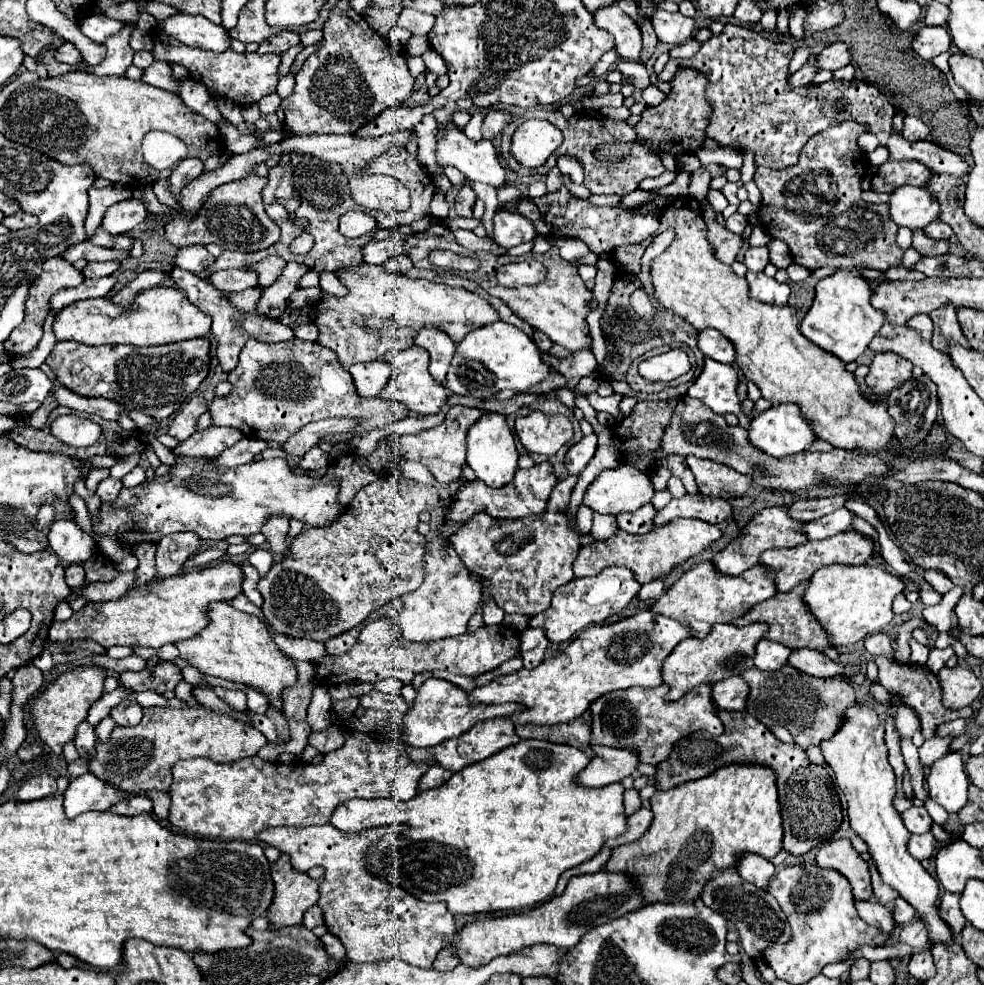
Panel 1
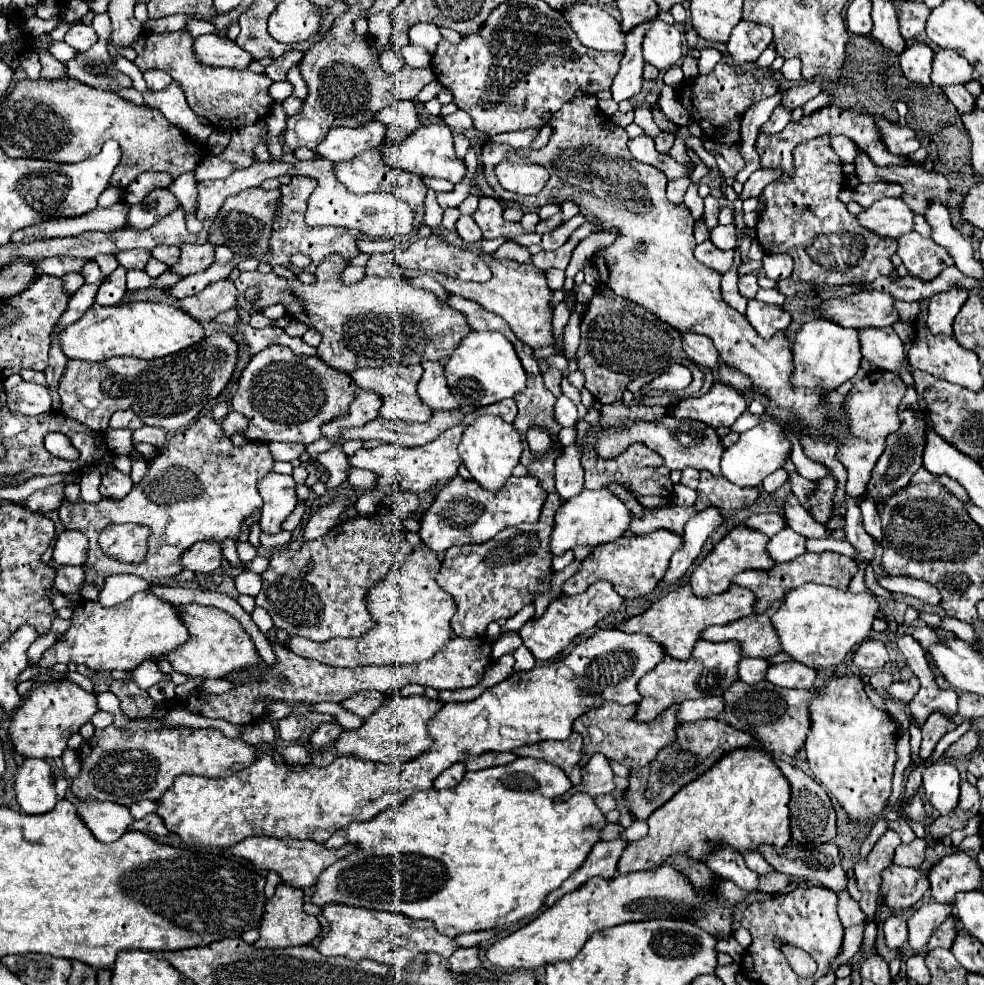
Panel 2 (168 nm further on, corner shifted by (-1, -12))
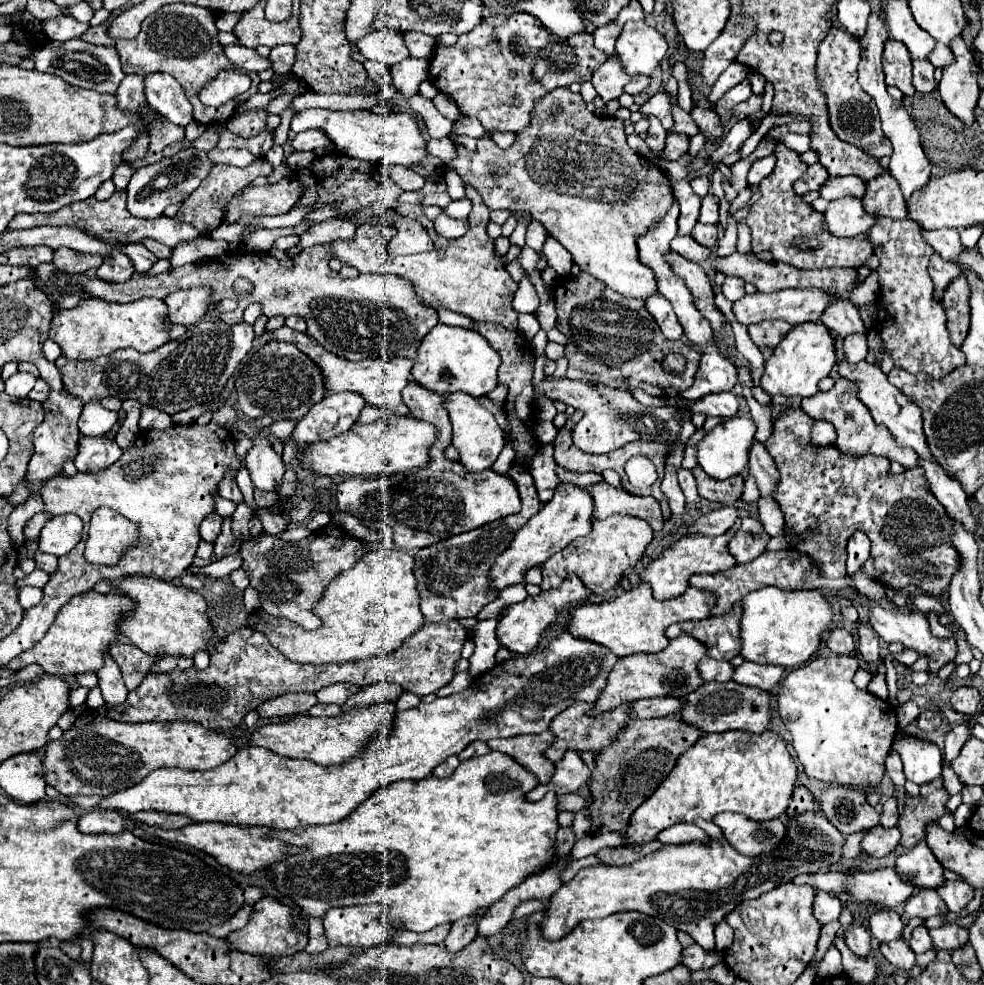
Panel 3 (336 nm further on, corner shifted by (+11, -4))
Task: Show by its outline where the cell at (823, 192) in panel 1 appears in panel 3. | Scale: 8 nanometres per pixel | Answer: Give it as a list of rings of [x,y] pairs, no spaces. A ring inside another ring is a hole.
[[[783,142],[775,144],[773,156],[777,158],[775,170],[759,184],[761,198],[751,204],[747,226],[751,228],[753,236],[753,254],[761,250],[769,250],[777,262],[785,262],[803,270],[817,270],[817,268],[859,268],[865,264],[869,256],[873,256],[873,244],[865,234],[859,234],[855,238],[841,238],[833,236],[827,230],[825,216],[809,202],[803,202],[803,196],[795,194],[793,184],[803,176],[803,172],[809,168],[799,152],[791,150]]]

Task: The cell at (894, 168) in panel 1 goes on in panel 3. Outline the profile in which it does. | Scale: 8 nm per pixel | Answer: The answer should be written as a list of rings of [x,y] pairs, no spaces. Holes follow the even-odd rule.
[[[837,176],[837,178],[829,178],[819,192],[821,198],[825,200],[837,200],[843,196],[863,198],[867,192],[867,182],[863,182],[859,176]]]

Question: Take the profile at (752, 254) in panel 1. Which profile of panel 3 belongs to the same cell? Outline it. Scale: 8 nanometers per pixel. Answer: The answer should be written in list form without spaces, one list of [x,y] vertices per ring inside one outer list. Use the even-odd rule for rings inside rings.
[[[727,276],[725,282],[723,282],[723,294],[725,294],[725,298],[731,300],[731,302],[743,298],[745,296],[743,286],[745,286],[745,282],[739,280],[739,276]]]

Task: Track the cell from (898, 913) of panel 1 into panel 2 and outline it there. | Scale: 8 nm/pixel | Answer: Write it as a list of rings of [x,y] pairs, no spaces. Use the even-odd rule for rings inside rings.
[[[889,916],[883,924],[885,944],[891,950],[899,950],[907,942],[907,922],[901,916]]]

